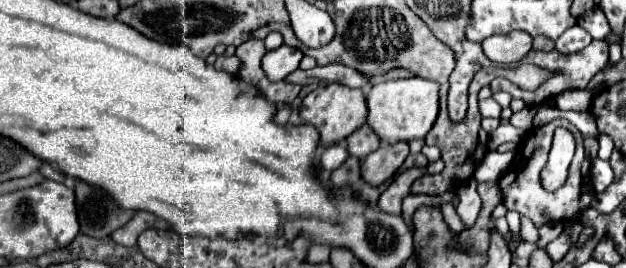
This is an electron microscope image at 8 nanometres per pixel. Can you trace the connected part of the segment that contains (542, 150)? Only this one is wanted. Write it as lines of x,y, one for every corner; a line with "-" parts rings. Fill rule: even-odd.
556,119
556,121
552,121
552,123
544,125
544,127
532,129
530,135
526,137
526,141
522,143
520,153
516,155
512,167
510,167
508,173
500,179
502,199
504,199
506,207
518,211
518,213
524,215
524,217
530,217
530,219
536,223
536,227
542,227
542,225
546,225
548,221
564,221
564,219
576,215
578,211
584,211
586,207
580,203
580,195
582,195
582,187
584,187
584,185
590,185
590,177
588,177
590,171
588,171
588,159
586,159
586,155
584,155
582,141
584,141
584,137
580,135
580,131
578,131
570,121
566,121
566,119
-
556,127
568,129
568,131
574,135
574,139
576,139
576,147
578,147
578,149
576,149
576,155
574,155
574,159
572,159
572,165
570,165
568,179
566,179
564,187
560,187
560,189
554,191
554,193
546,193
546,191
542,189
542,185
540,185
540,171
544,169
544,165
546,165
546,161
548,161
548,153
550,153
550,145
552,145
552,137
554,137
554,129
556,129
-
544,213
550,217
548,221
542,217

